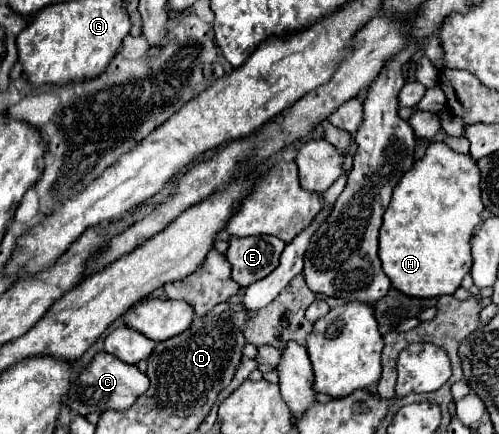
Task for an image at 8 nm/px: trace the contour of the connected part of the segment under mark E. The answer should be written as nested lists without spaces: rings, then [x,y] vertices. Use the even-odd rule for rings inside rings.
[[[274,235],[256,237],[232,237],[226,251],[226,259],[232,265],[232,279],[240,287],[248,287],[258,279],[264,279],[278,265],[284,241]]]

